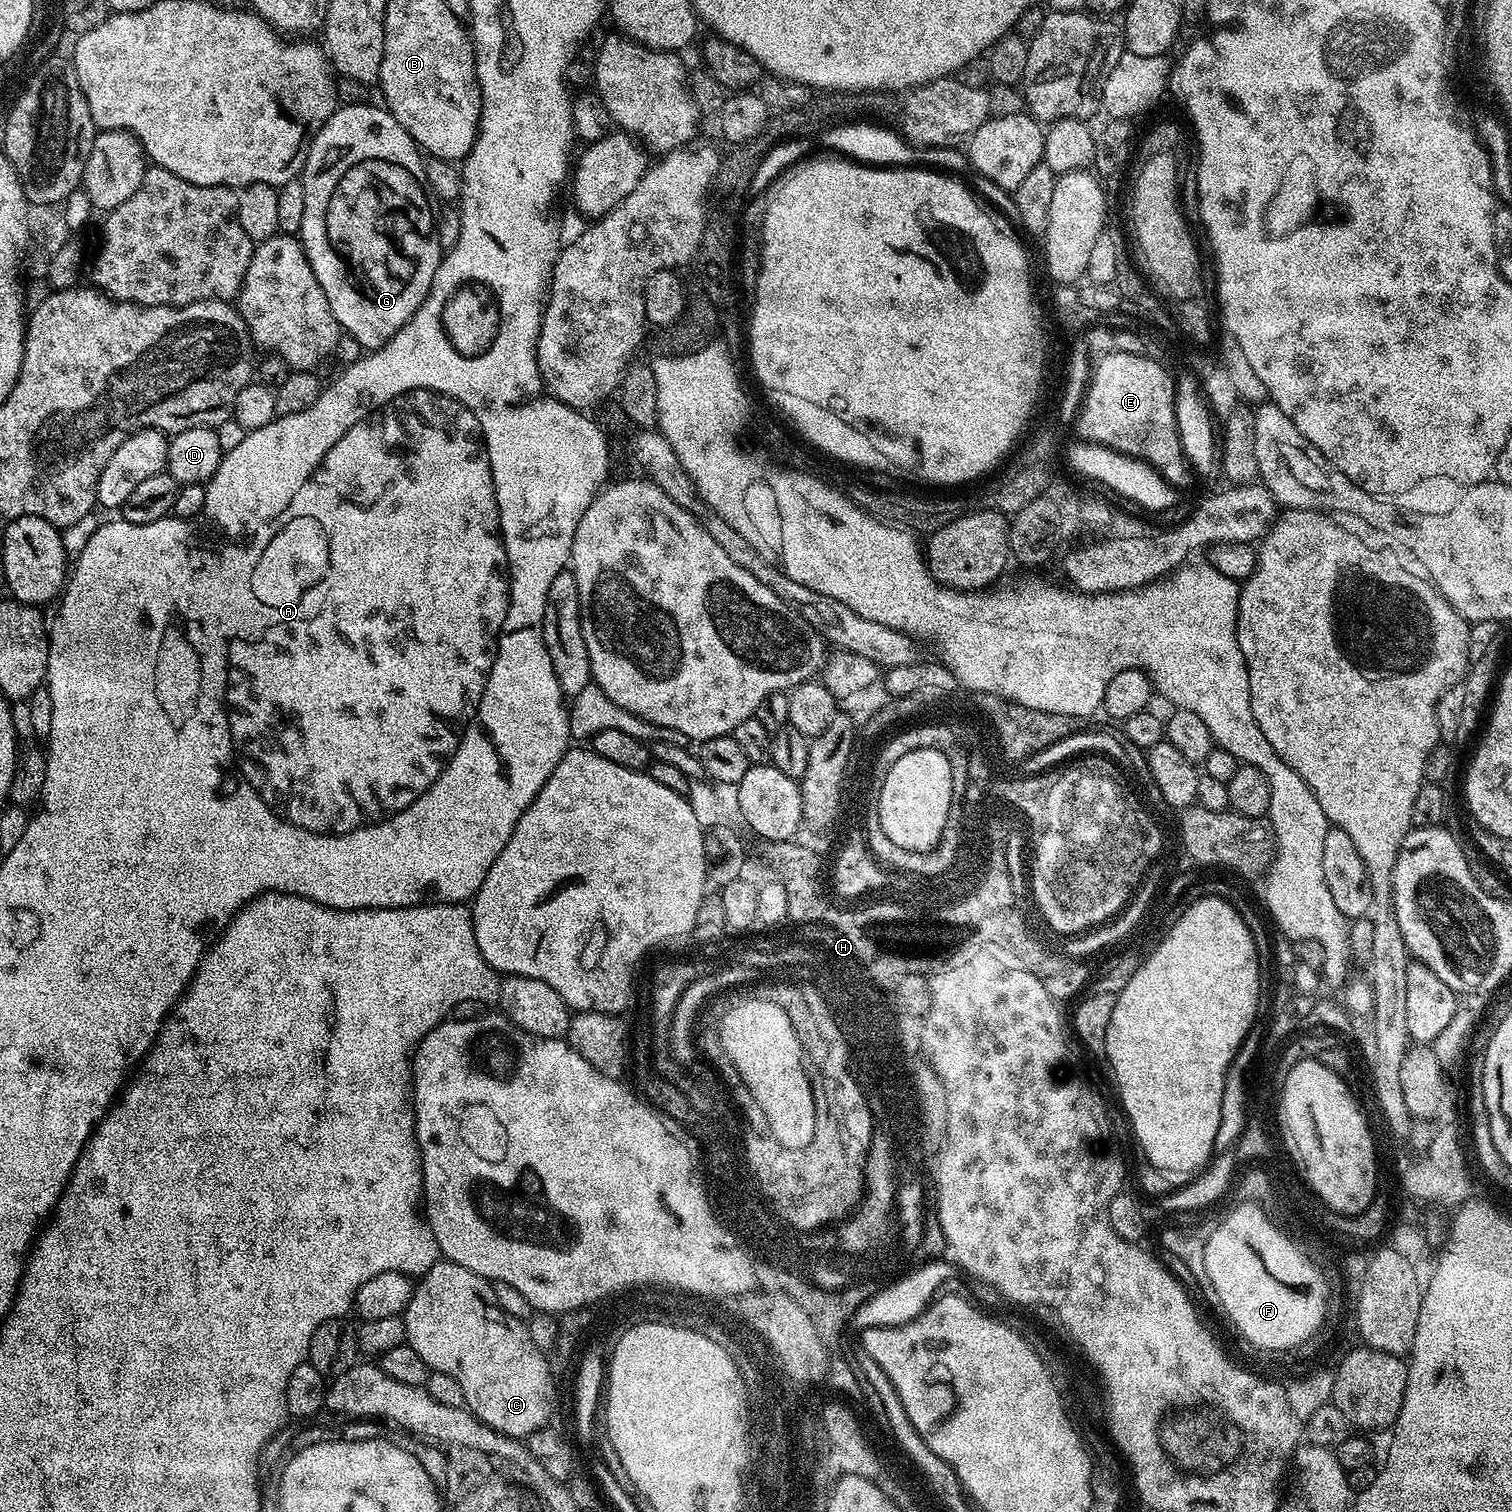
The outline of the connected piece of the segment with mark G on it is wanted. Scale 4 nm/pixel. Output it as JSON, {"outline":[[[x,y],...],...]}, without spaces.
{"outline":[[[372,103],[337,107],[312,139],[302,173],[306,214],[302,214],[298,233],[334,318],[341,329],[358,338],[366,350],[375,350],[390,342],[390,338],[410,322],[426,294],[430,294],[442,255],[438,216],[432,213],[434,200],[423,169],[421,149],[387,107]]]}

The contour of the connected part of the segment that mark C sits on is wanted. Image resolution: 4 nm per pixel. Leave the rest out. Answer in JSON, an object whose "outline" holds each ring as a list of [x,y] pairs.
{"outline":[[[440,1258],[430,1270],[426,1270],[415,1281],[410,1302],[402,1313],[406,1325],[406,1343],[426,1362],[432,1372],[450,1374],[458,1386],[462,1386],[464,1403],[486,1426],[498,1430],[507,1436],[527,1438],[540,1428],[549,1427],[552,1407],[558,1401],[558,1395],[548,1384],[548,1368],[544,1368],[542,1356],[536,1356],[538,1346],[528,1333],[525,1321],[514,1318],[498,1306],[494,1298],[492,1284],[484,1277],[474,1274],[466,1266]]]}

